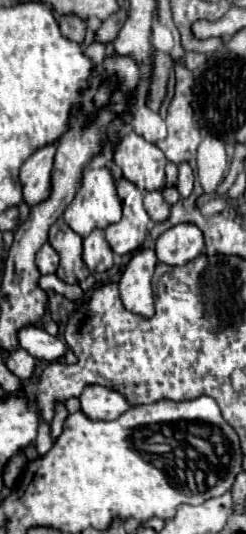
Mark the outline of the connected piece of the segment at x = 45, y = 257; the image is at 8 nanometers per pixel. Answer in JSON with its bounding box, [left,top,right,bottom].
[37,243,59,275]

